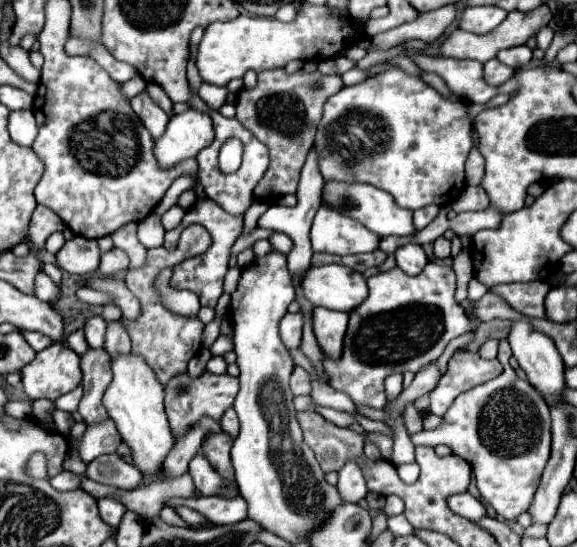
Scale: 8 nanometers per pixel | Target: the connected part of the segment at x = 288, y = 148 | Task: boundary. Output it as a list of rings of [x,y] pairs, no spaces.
[[[285,68],[259,72],[255,88],[241,88],[237,94],[235,118],[269,148],[271,164],[255,188],[255,198],[275,202],[281,196],[295,194],[305,156],[313,146],[317,124],[323,116],[323,104],[343,88],[341,76],[325,76],[319,70],[297,70],[287,74]]]

